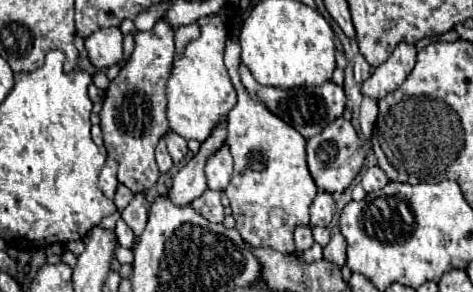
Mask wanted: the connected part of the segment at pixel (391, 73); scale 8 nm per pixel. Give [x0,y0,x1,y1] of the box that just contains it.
[361,43,417,99]

